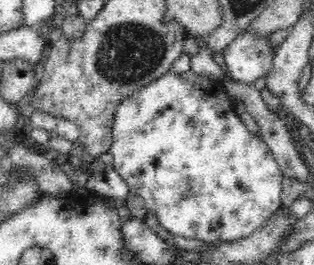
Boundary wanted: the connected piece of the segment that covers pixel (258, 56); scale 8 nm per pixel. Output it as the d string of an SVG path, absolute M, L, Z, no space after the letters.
M240 33L223 50L222 60L232 80L254 83L271 69L274 53L266 47L265 38Z

